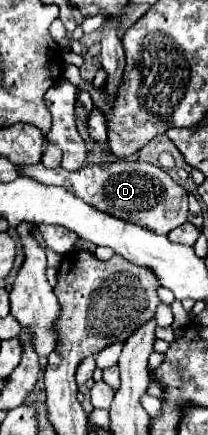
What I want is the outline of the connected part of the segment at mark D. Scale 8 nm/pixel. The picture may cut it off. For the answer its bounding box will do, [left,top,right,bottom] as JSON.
[19,160,189,234]

